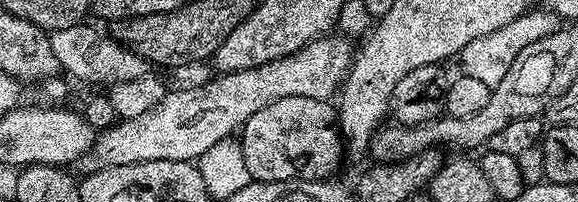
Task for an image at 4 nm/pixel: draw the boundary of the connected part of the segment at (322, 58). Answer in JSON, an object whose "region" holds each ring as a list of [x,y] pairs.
{"region":[[[333,37],[316,38],[286,58],[271,60],[249,70],[222,73],[194,90],[170,89],[155,108],[134,118],[114,121],[100,131],[93,139],[93,147],[77,159],[76,173],[84,176],[94,174],[96,170],[147,160],[193,162],[207,152],[211,144],[240,131],[259,108],[267,108],[267,104],[275,104],[275,100],[287,96],[332,99],[345,85],[345,77],[355,57],[355,46],[350,39]]]}

